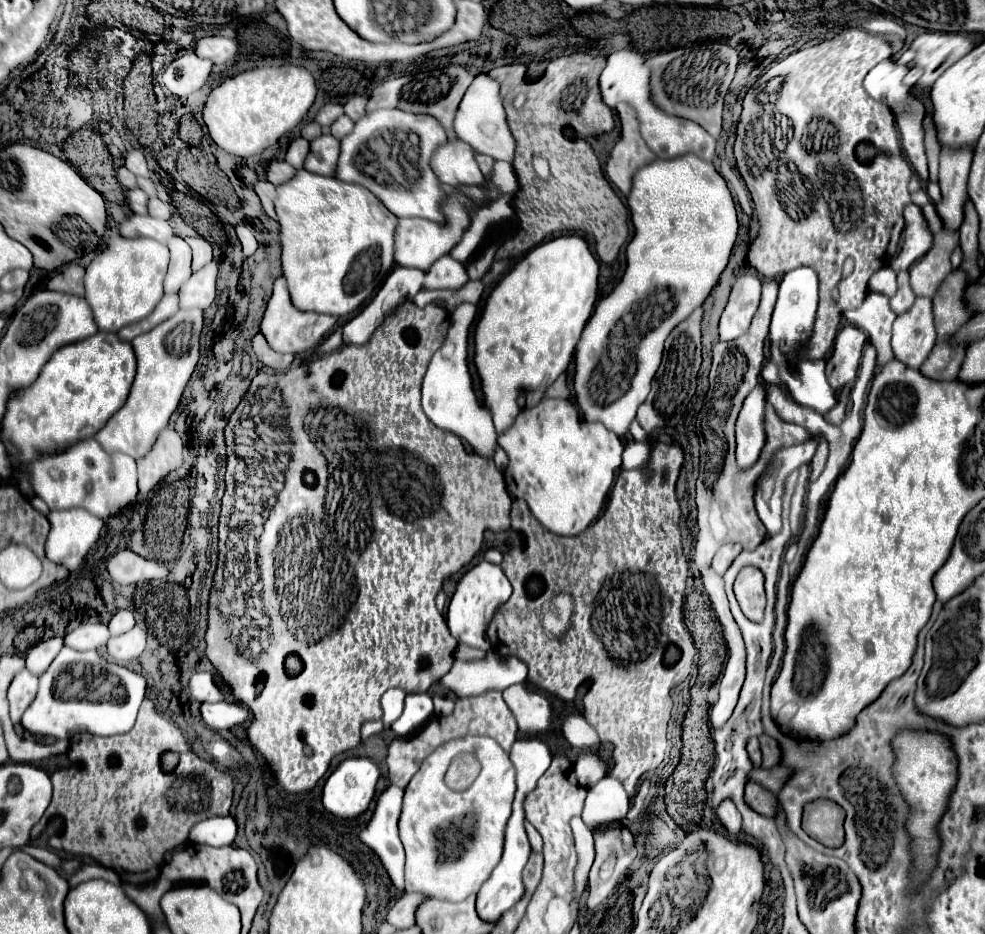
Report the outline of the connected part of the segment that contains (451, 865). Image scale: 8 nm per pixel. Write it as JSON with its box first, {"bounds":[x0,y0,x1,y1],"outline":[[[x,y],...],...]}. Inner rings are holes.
{"bounds":[399,737,515,903],"outline":[[[461,737],[439,745],[427,755],[421,769],[405,787],[399,819],[399,835],[406,855],[403,893],[413,891],[453,903],[477,893],[501,859],[513,795],[515,767],[491,737]],[[459,753],[475,753],[483,767],[475,783],[461,793],[451,791],[443,781],[451,759]]]}

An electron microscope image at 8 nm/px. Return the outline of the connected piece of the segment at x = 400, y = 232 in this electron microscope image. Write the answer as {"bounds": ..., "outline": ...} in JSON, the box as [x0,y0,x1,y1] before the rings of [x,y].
{"bounds":[395,195,475,271],"outline":[[[449,195],[447,203],[443,205],[443,213],[447,217],[445,227],[439,223],[431,223],[427,219],[399,219],[395,227],[395,263],[403,267],[417,267],[427,271],[427,267],[431,267],[435,259],[439,259],[441,255],[447,255],[451,247],[459,241],[469,221],[467,219],[469,209],[475,209],[475,203],[471,203],[469,199],[463,199],[463,195]]]}

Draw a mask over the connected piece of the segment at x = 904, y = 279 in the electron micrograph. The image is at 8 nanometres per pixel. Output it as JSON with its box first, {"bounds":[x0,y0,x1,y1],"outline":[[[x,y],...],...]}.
{"bounds":[889,271,915,315],"outline":[[[907,271],[897,273],[897,283],[899,283],[899,289],[889,299],[889,305],[891,305],[891,311],[895,311],[895,315],[901,315],[901,313],[911,309],[911,305],[915,301],[915,295],[913,295],[913,291],[909,287],[909,273]]]}

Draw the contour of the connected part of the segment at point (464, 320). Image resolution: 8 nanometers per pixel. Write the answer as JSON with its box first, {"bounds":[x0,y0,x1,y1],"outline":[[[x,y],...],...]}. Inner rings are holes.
{"bounds":[421,303,497,459],"outline":[[[461,303],[453,311],[451,327],[448,329],[445,341],[441,349],[435,351],[435,359],[431,359],[429,369],[425,373],[421,405],[431,423],[435,423],[439,429],[453,431],[455,435],[465,439],[477,455],[483,455],[485,459],[493,459],[497,449],[497,433],[489,409],[481,405],[475,397],[469,377],[469,367],[467,367],[467,337],[469,337],[469,327],[475,321],[478,311],[478,306],[471,303]]]}

